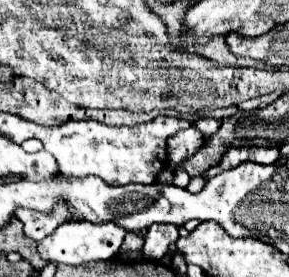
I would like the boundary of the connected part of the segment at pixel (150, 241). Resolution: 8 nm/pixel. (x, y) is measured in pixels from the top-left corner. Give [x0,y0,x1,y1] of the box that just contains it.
[142,225,178,261]

